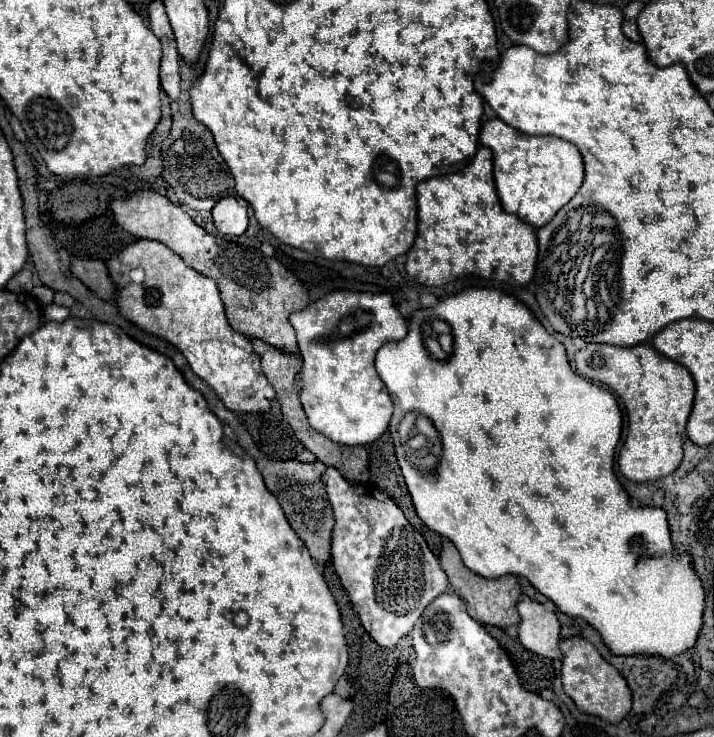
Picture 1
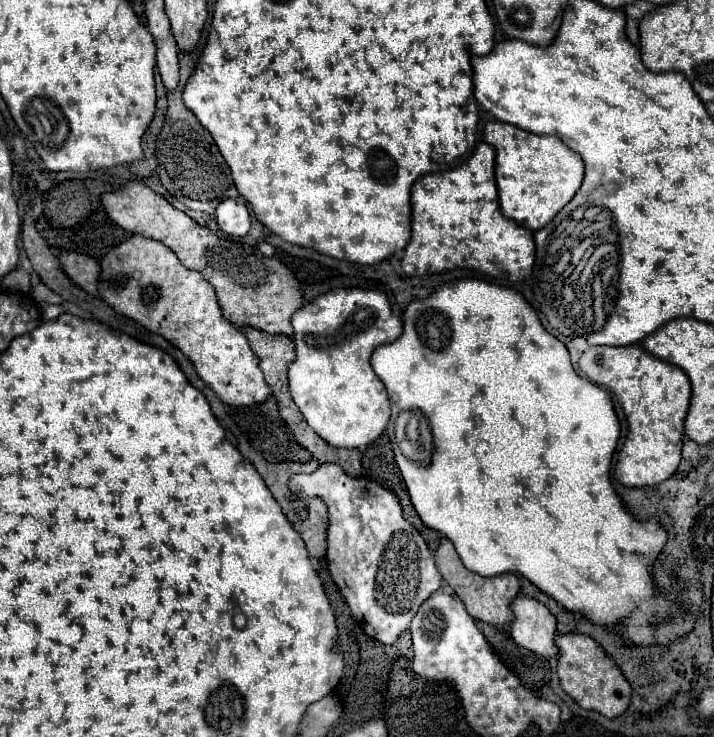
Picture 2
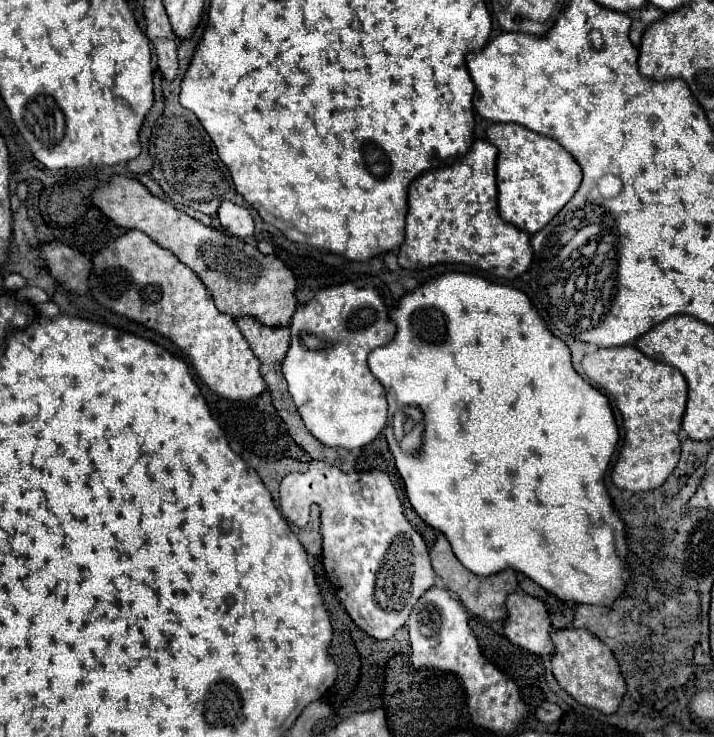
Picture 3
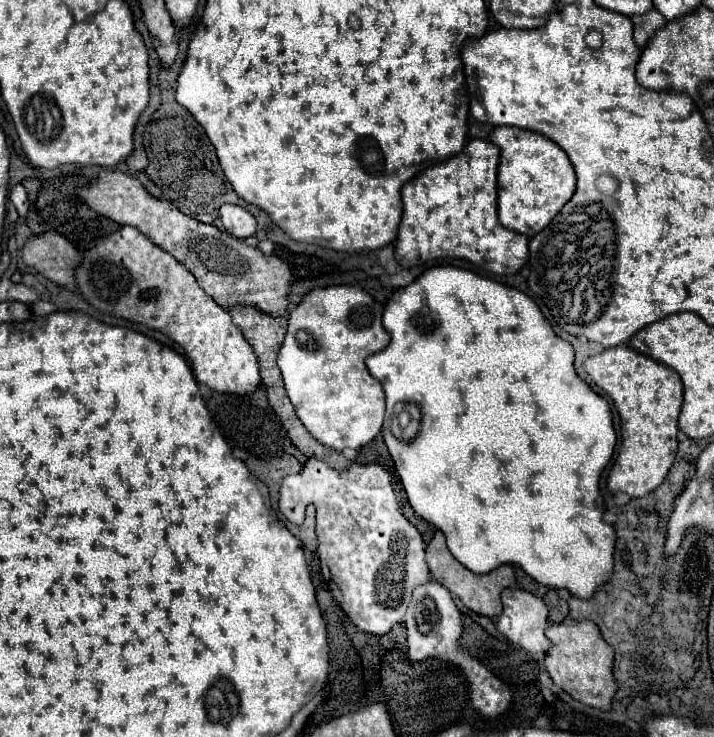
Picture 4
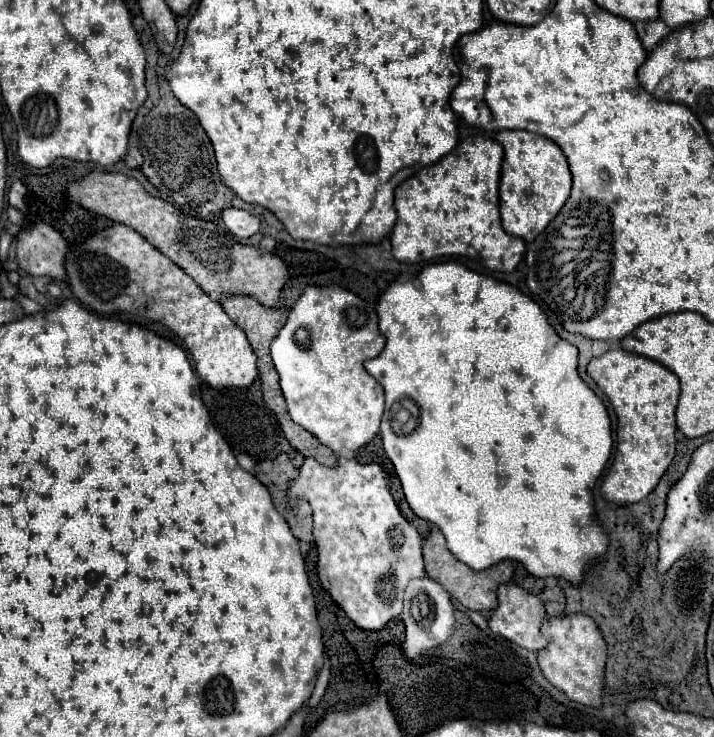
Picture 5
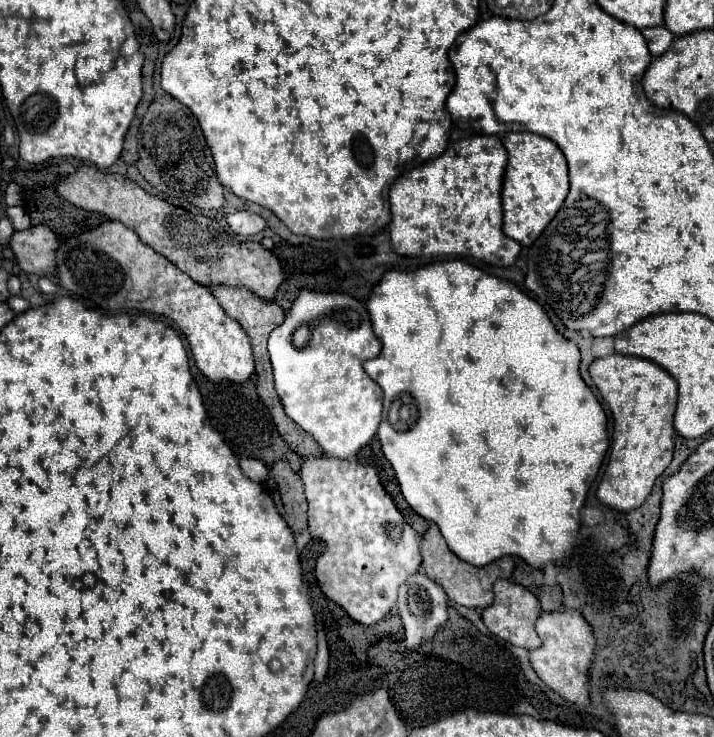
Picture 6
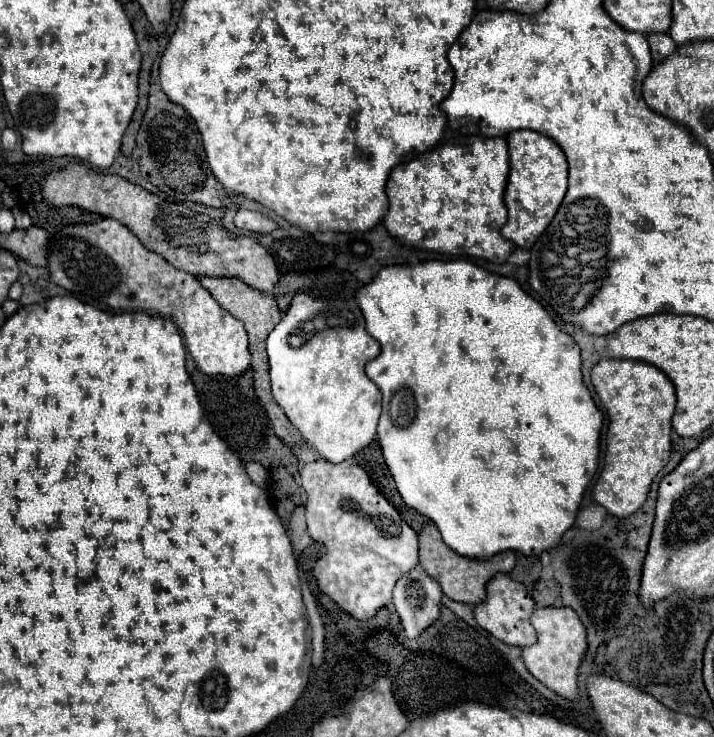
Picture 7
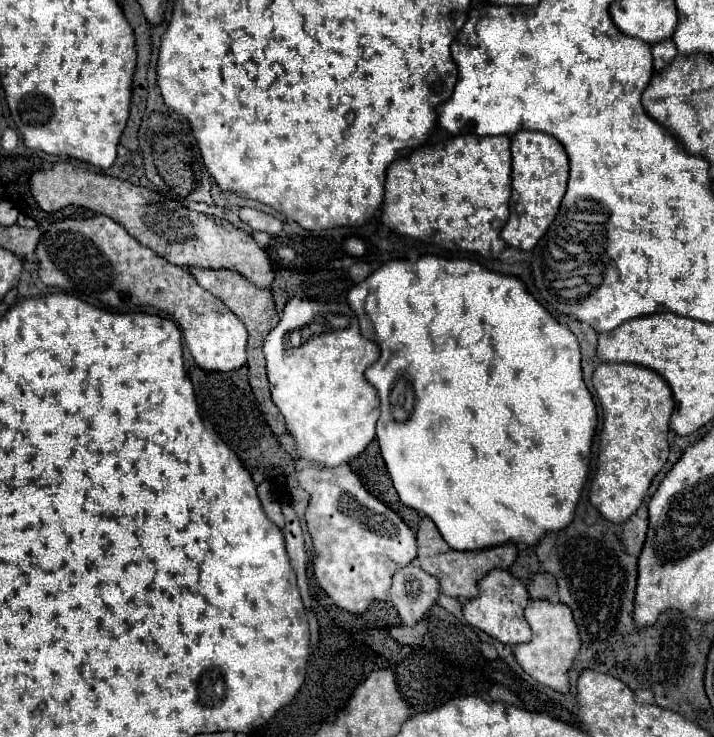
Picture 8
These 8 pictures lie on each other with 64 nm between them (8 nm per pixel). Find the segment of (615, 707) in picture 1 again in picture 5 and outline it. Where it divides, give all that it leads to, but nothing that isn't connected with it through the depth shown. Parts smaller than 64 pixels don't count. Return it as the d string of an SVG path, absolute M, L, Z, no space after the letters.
M586 614L548 618L542 624L542 636L548 640L548 646L538 652L538 664L546 680L562 690L570 700L600 708L608 650L596 622Z

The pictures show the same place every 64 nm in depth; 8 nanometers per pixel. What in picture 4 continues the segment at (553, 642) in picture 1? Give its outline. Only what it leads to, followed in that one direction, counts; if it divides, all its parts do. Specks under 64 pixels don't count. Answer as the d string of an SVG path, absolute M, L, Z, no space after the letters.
M506 588L502 604L504 612L496 618L496 628L502 636L530 652L546 652L552 646L544 634L548 608L540 598L520 588Z

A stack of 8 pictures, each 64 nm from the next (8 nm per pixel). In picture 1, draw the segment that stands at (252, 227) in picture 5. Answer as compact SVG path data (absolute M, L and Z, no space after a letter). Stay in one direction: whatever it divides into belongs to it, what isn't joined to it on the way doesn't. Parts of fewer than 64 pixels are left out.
M222 198L212 208L212 222L220 234L242 236L248 226L248 206L238 198Z

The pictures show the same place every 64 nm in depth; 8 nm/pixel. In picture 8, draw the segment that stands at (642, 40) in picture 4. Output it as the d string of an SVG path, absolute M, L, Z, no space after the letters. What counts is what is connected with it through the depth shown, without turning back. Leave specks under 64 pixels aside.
M664 40L664 44L652 44L652 56L654 56L656 72L660 72L668 62L672 62L676 54L678 54L678 50L676 50L672 40Z

